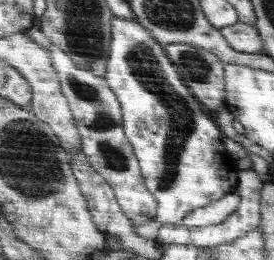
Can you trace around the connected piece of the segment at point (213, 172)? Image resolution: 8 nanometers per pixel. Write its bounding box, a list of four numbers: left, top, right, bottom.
[104,18,239,225]

